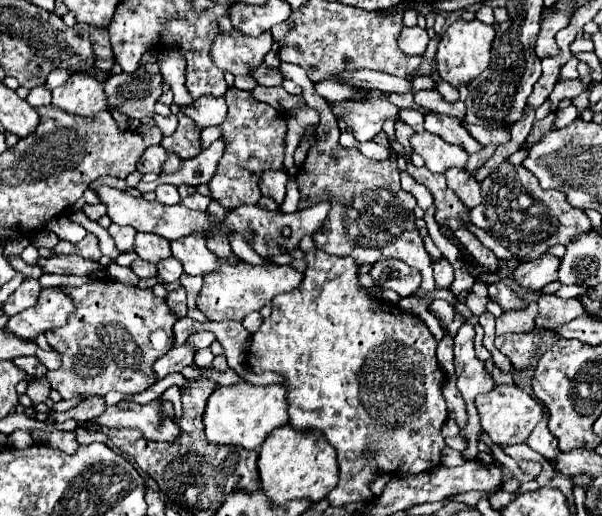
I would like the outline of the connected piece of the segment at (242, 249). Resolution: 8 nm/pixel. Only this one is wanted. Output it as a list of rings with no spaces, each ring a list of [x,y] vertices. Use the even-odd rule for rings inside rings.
[[[229,236],[229,244],[231,244],[233,252],[235,252],[241,260],[245,260],[245,262],[249,262],[249,264],[261,266],[261,264],[269,264],[269,262],[271,262],[271,260],[259,256],[257,252],[253,252],[253,250],[249,248],[249,244],[247,244],[241,236]]]

